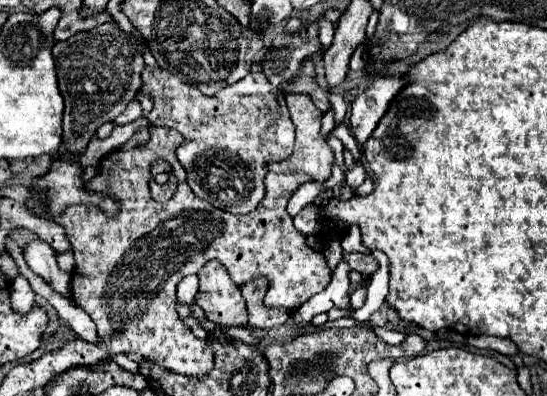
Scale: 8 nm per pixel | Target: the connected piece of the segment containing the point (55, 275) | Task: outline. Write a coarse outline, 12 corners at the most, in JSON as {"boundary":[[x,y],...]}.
{"boundary":[[31,241],[25,261],[55,291],[69,297],[69,275],[47,241]]}

